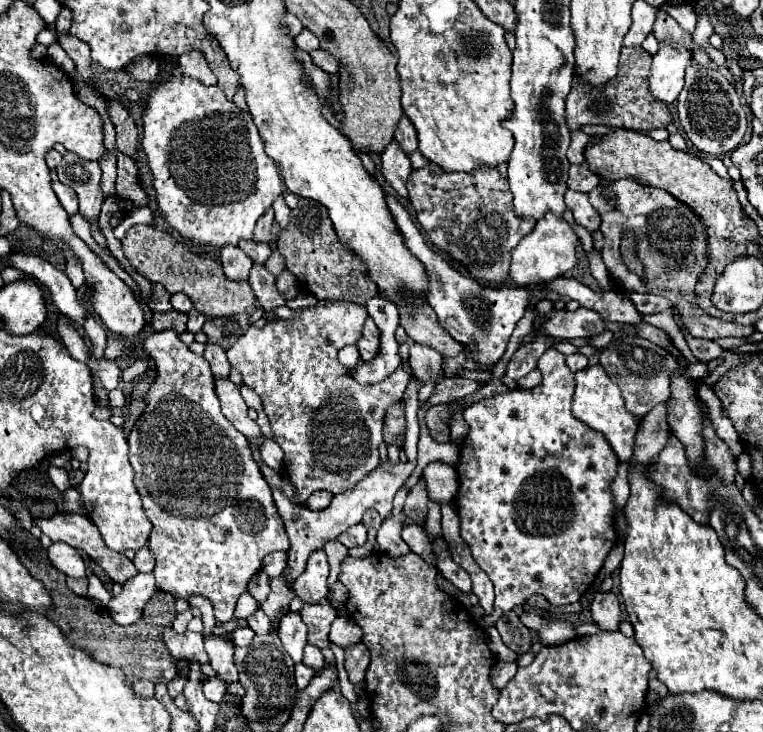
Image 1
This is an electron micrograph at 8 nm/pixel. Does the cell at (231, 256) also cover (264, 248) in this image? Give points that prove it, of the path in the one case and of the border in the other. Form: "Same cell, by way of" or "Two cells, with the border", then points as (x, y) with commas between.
Two cells, with the border (238, 246), (246, 255), (248, 255), (248, 257), (253, 261), (253, 263)

